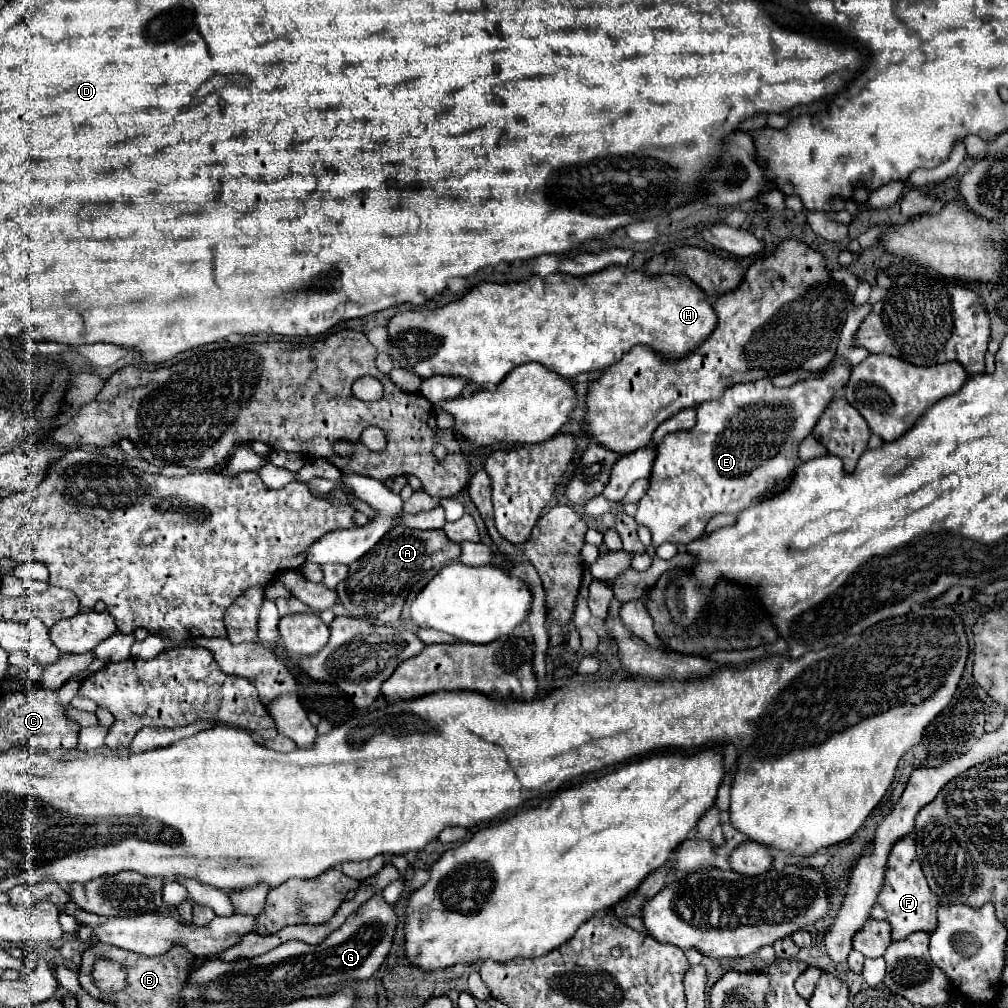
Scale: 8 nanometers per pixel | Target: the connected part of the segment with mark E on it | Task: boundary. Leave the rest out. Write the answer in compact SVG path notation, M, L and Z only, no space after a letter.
M831 362L827 372L819 378L795 382L787 388L777 388L771 380L757 380L747 384L729 386L721 400L703 402L697 406L697 424L689 432L667 434L657 446L655 466L649 478L649 490L639 500L637 524L647 526L653 536L653 546L663 542L689 544L705 534L707 522L717 514L739 516L745 508L753 506L769 494L777 494L789 486L797 468L797 452L801 440L811 434L819 416L829 406L835 394L839 394L849 380L849 366L843 362Z

